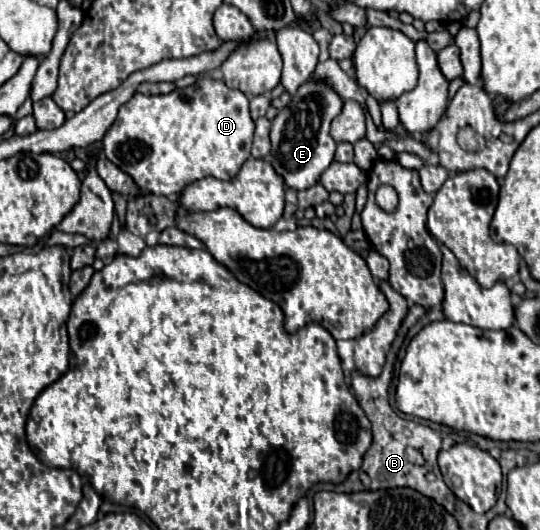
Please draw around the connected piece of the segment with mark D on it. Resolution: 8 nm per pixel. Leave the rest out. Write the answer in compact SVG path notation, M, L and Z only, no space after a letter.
M203 76L197 78L195 84L187 88L177 88L169 94L133 94L133 98L121 106L117 120L107 130L103 138L103 152L115 166L127 172L137 182L137 186L141 186L141 190L171 196L183 192L185 186L205 176L215 176L219 180L233 178L243 162L251 156L253 130L255 122L249 114L247 96L239 90L227 88L223 80Z

